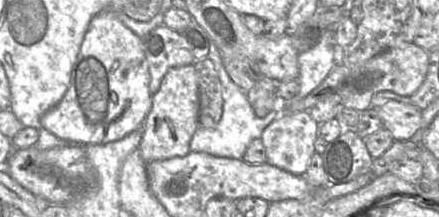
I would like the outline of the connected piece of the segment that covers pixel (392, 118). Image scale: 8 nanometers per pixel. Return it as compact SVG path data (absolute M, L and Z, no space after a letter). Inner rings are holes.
M391 100L375 109L395 141L410 140L421 127L423 109L415 105Z

